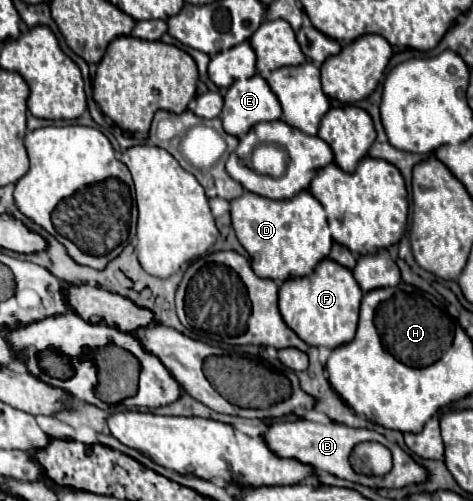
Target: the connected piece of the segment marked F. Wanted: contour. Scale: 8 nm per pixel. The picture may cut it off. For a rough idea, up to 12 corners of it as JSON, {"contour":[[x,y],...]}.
{"contour":[[323,259],[279,287],[283,321],[309,345],[355,337],[361,287]]}

